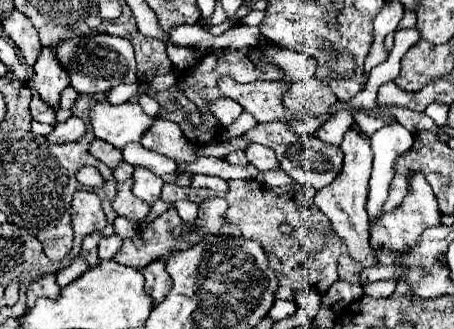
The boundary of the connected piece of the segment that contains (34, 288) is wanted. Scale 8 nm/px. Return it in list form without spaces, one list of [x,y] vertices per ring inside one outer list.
[[[41,274],[27,286],[27,306],[33,308],[35,300],[41,296],[57,296],[61,288],[55,282],[55,274]]]

